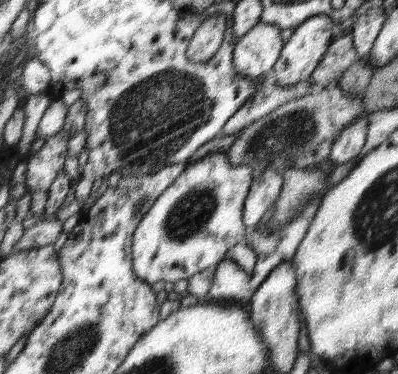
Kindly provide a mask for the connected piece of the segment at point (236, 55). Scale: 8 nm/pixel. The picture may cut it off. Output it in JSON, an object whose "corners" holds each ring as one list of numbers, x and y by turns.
{"corners":[[259,22,247,34,237,39,233,50,233,67,242,78,257,78,259,82,273,76,274,62,280,58,282,29,277,24]]}

